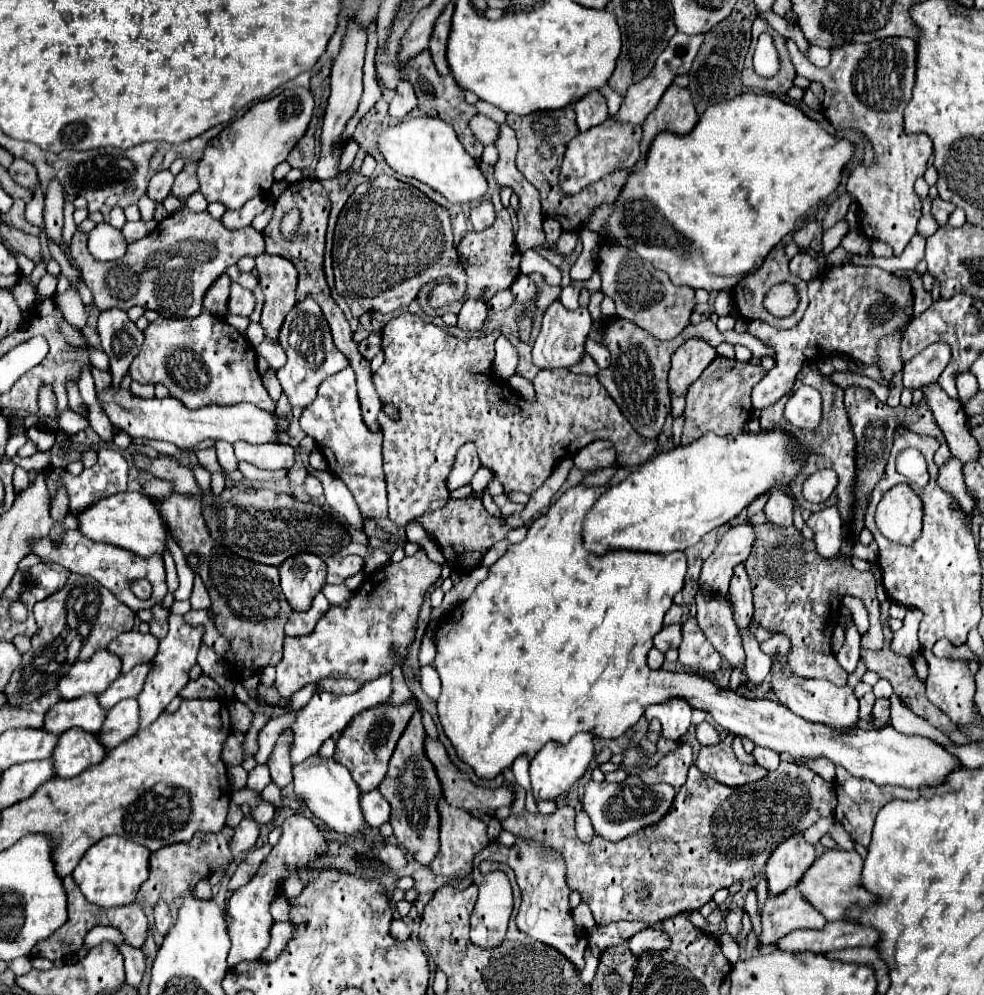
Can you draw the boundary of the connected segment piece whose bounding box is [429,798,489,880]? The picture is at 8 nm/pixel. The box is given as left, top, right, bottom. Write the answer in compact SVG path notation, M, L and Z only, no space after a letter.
M441 798L437 802L437 812L441 816L441 850L437 852L435 860L429 864L429 868L435 874L447 876L447 878L455 878L455 880L463 880L469 876L471 866L473 866L473 858L477 852L481 852L487 844L487 824L475 816L471 816L469 812L461 810L461 808L453 808L445 802L445 798Z

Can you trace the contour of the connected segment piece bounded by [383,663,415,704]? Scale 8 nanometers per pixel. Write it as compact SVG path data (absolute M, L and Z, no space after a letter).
M396 663L391 671L391 676L393 676L393 694L387 702L383 704L405 704L405 702L411 702L415 696L413 692L407 688L405 680L403 680L403 673L400 663Z

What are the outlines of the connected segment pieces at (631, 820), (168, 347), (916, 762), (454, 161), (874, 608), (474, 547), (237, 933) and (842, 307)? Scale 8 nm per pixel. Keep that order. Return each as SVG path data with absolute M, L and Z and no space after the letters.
M627 776L621 784L611 784L611 782L597 784L589 780L585 784L585 794L583 794L581 804L583 804L583 810L591 818L595 834L605 840L619 842L627 838L629 834L635 834L641 828L661 820L667 814L673 798L675 798L675 790L669 784L649 786L637 776Z
M201 312L189 320L169 320L159 316L147 326L141 352L129 366L129 376L141 384L163 384L171 396L177 396L187 408L203 408L207 404L239 404L251 402L267 412L275 410L275 402L267 394L259 372L255 348L211 312Z
M575 486L571 490L567 490L549 510L547 514L539 516L537 520L533 520L527 538L519 544L511 544L507 546L505 554L489 568L489 576L485 578L485 582L481 582L473 594L461 602L461 606L453 608L451 614L437 626L435 630L435 648L437 648L437 656L431 662L431 666L439 672L441 676L441 696L437 698L437 714L439 714L439 722L443 726L445 736L451 740L455 754L459 760L463 760L465 764L469 764L473 768L473 772L483 778L483 780L493 780L497 774L501 774L505 768L509 768L513 764L513 760L521 754L527 754L529 760L547 744L547 742L569 742L571 736L575 736L577 732L593 732L597 738L619 738L625 730L633 728L637 724L637 720L643 716L643 712L651 706L651 704L661 704L663 700L671 700L671 698L683 698L691 704L691 708L695 710L705 710L713 714L715 724L719 724L721 728L741 736L741 738L749 738L753 740L757 746L765 746L771 748L775 752L787 752L795 758L819 758L825 756L829 758L833 764L841 764L849 774L859 776L859 778L869 778L879 786L885 784L893 784L893 786L903 786L903 788L923 788L923 786L937 786L943 784L947 780L947 776L961 768L961 762L957 760L957 756L949 754L941 744L937 744L931 738L923 738L923 736L905 736L901 732L897 732L893 726L881 728L881 730L853 730L849 734L839 734L823 724L813 724L803 720L801 716L793 714L789 708L781 706L779 702L773 700L745 700L739 694L735 694L733 690L723 690L717 688L715 680L709 674L697 674L697 672L667 672L667 670L651 670L647 666L647 652L653 646L653 636L661 630L663 624L663 616L669 610L669 606L673 604L673 596L677 592L683 590L685 584L685 574L687 574L687 560L683 552L671 552L671 554L651 554L651 552L629 552L629 550L619 550L619 552L607 552L605 556L591 556L585 548L583 548L583 540L581 540L581 522L585 518L585 512L595 504L595 500L607 490L609 486L601 486L601 488L585 488L585 486Z
M407 118L379 134L377 148L395 172L431 186L453 204L477 202L485 196L487 180L483 172L479 170L475 160L465 152L455 130L439 118Z
M753 524L757 532L757 542L753 544L753 552L749 554L749 560L745 562L747 574L751 578L753 586L753 602L755 602L755 614L753 620L769 630L769 632L779 632L785 634L791 640L791 652L787 654L787 664L795 676L801 678L823 678L833 682L835 686L845 686L847 684L847 674L845 670L837 664L835 654L831 650L831 634L837 626L837 616L839 616L839 604L841 598L851 595L860 598L867 608L869 616L869 629L862 635L860 646L862 649L878 651L883 647L883 632L880 622L880 604L875 596L875 586L879 584L871 572L859 572L851 566L849 560L841 562L839 558L825 560L815 552L813 540L805 540L801 532L795 526L781 528L775 524Z
M473 498L449 499L445 508L427 512L421 518L417 518L417 522L423 524L425 530L435 532L437 544L439 544L447 564L451 568L465 568L465 570L475 570L477 564L481 564L483 554L495 542L503 540L509 530L525 524L525 520L521 520L519 514L511 514L511 516L505 516L503 520L499 520L499 518L491 516L489 512L485 512L481 500L473 500Z
M291 816L281 824L281 838L277 846L271 850L271 854L263 860L257 874L247 882L245 886L237 888L233 896L229 898L229 910L231 916L229 924L229 936L231 936L231 952L227 958L229 968L237 966L241 960L257 960L261 958L261 952L269 944L269 930L273 924L273 918L269 914L269 904L277 894L279 882L289 870L301 870L297 866L309 866L309 862L315 862L321 856L321 850L327 850L327 842L323 840L319 828L305 816Z
M841 264L827 268L817 280L809 280L809 308L803 316L803 320L791 328L791 330L775 330L765 322L753 320L747 324L747 332L761 338L765 344L771 344L775 348L775 368L769 370L763 380L753 388L753 406L755 408L767 408L775 404L779 398L783 398L795 384L797 372L801 370L801 364L807 360L819 360L821 356L847 356L851 360L859 360L863 364L875 364L877 362L877 342L883 336L895 334L901 330L903 324L907 324L913 316L913 292L911 284L905 278L891 276L889 272L877 268L877 266L853 266L853 264Z

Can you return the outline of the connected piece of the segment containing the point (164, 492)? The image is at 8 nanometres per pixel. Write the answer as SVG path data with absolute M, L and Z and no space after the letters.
M153 478L153 480L147 480L147 482L143 484L141 494L143 494L143 496L149 496L151 500L155 500L155 498L169 498L169 496L173 494L171 490L173 490L173 484Z

